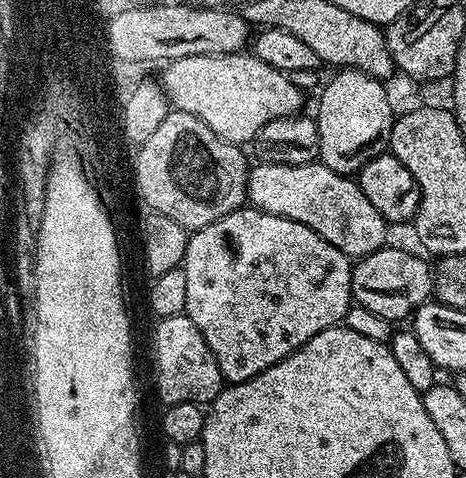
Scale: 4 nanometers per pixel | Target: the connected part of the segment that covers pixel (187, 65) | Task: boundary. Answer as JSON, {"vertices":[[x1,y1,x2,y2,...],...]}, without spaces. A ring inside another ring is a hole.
{"vertices":[[253,53,180,57,169,60,165,67,160,82,167,100,177,110,200,117,212,133,230,143,246,145,268,121,303,110,304,93,292,85,289,74,260,61]]}

